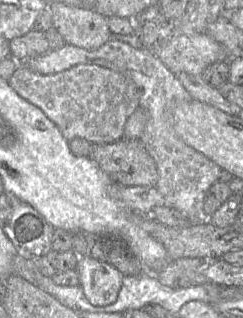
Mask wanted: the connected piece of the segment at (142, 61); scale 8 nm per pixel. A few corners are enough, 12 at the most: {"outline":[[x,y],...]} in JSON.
{"outline":[[110,38],[18,63],[43,75],[93,64],[130,77],[139,139],[165,205],[191,222],[222,168],[174,128],[193,98],[154,52]]}

